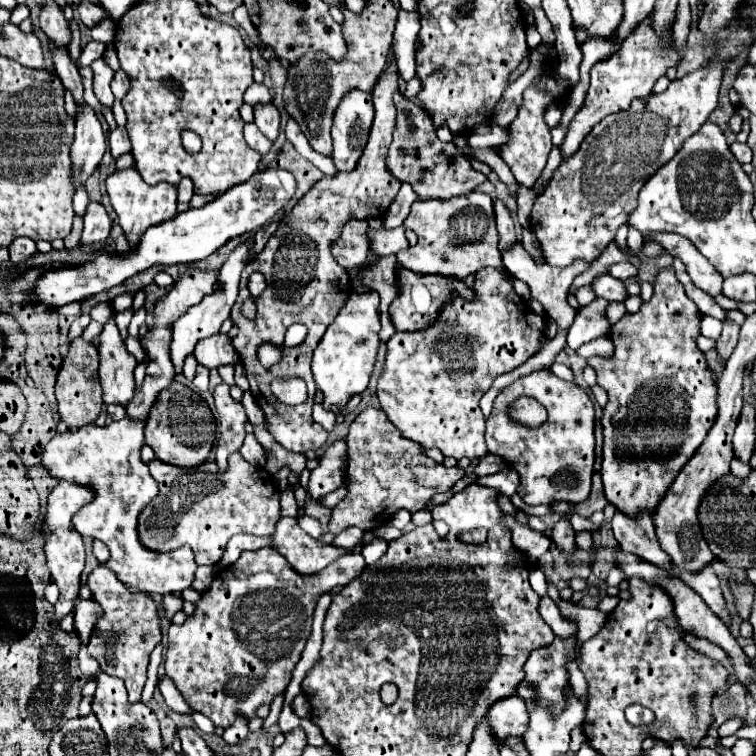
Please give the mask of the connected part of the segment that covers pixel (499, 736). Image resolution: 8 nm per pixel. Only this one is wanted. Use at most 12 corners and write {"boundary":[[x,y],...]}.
{"boundary":[[519,695],[497,701],[487,717],[497,743],[523,737],[529,721]]}

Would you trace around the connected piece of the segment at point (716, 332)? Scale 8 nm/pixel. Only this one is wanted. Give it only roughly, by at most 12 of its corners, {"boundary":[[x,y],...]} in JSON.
{"boundary":[[703,317],[701,333],[709,339],[719,339],[719,319]]}

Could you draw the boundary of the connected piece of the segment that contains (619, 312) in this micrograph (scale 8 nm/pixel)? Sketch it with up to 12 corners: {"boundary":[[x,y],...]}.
{"boundary":[[610,302],[605,317],[615,325],[625,315],[625,305]]}

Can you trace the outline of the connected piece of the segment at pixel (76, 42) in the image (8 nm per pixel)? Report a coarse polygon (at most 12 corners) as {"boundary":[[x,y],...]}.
{"boundary":[[71,21],[73,41],[69,45],[69,53],[77,66],[81,51],[81,32],[77,21]]}

